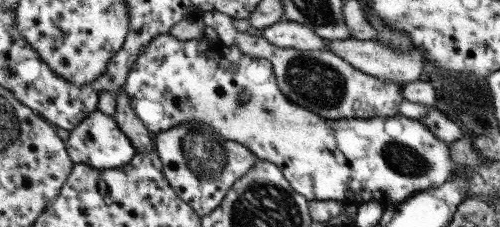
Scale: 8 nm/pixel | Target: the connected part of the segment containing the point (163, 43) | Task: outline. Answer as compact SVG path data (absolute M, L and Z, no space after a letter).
M162 33L161 36L155 37L150 43L147 43L141 53L137 55L137 59L130 66L128 76L125 78L123 92L129 98L134 115L142 122L142 125L150 132L165 131L165 129L175 128L176 125L185 123L198 122L202 125L211 127L214 135L225 140L235 141L238 144L245 146L253 156L257 156L258 160L269 161L275 164L281 170L283 177L289 182L289 185L295 192L305 197L307 201L338 201L344 204L362 204L365 202L375 202L380 206L390 206L399 204L405 198L411 196L415 192L424 192L427 189L439 187L450 179L451 171L453 171L453 162L449 160L449 143L437 139L425 125L415 119L403 117L403 115L395 114L387 118L372 118L369 120L363 118L350 118L341 120L329 120L318 117L315 113L311 113L307 109L296 105L285 97L285 93L279 91L275 76L272 71L271 64L265 59L255 59L247 55L241 54L236 48L227 48L219 40L211 42L204 37L190 41L176 41L170 37L168 33Z

